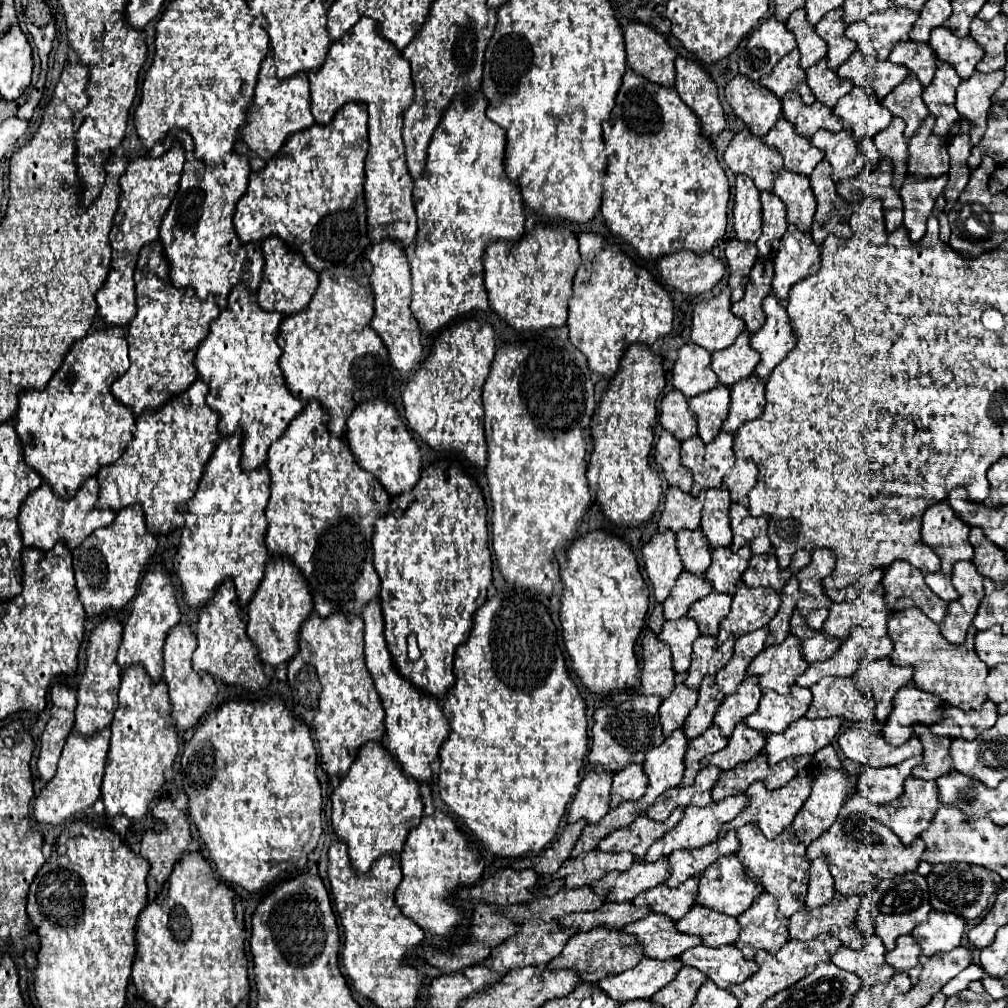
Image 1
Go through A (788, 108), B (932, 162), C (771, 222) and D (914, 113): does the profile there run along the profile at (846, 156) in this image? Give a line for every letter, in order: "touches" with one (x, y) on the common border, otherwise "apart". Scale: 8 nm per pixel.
A: touches (827, 130)
B: apart
C: apart
D: apart

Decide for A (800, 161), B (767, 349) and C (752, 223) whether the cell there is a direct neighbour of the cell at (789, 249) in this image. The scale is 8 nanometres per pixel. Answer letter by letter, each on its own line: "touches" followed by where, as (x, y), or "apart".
A: apart
B: touches (778, 296)
C: apart

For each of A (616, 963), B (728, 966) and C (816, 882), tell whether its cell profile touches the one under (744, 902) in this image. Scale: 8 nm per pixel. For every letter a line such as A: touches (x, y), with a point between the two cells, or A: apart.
A: apart
B: apart
C: apart

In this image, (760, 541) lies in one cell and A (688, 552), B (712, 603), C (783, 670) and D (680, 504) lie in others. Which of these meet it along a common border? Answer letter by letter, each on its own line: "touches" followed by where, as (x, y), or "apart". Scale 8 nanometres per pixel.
A: apart
B: apart
C: apart
D: apart

